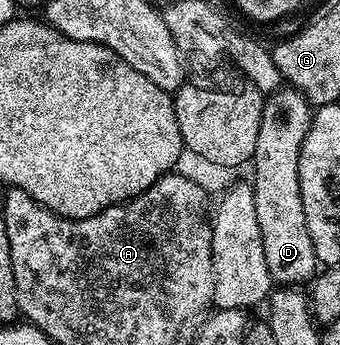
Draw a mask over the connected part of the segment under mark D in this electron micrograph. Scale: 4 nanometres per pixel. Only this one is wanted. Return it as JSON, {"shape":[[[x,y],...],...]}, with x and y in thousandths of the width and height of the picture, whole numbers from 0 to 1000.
{"shape":[[[826,255],[797,264],[779,281],[771,359],[759,371],[759,417],[735,507],[747,614],[759,623],[759,661],[771,672],[782,777],[803,820],[824,829],[879,832],[894,823],[882,817],[903,820],[935,783],[924,696],[912,696],[912,661],[900,614],[888,603],[888,557],[876,522],[888,406],[900,406],[921,328],[921,310],[894,287],[888,267]]]}

